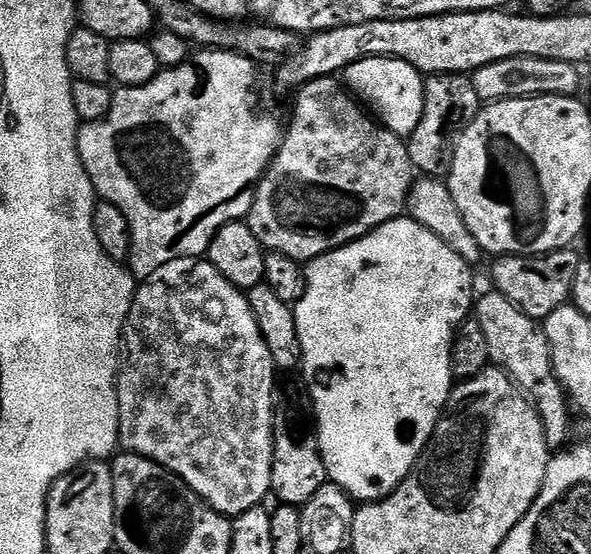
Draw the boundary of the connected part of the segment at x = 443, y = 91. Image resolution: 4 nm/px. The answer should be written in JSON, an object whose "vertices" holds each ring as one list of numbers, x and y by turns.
{"vertices":[[454,72,428,75,423,89,425,110,421,114,421,122,417,122,417,130,413,130,413,134,406,137,405,143,412,169,419,171,420,168,424,177,439,178,450,169,459,135,479,113,481,101,470,79,466,75]]}

